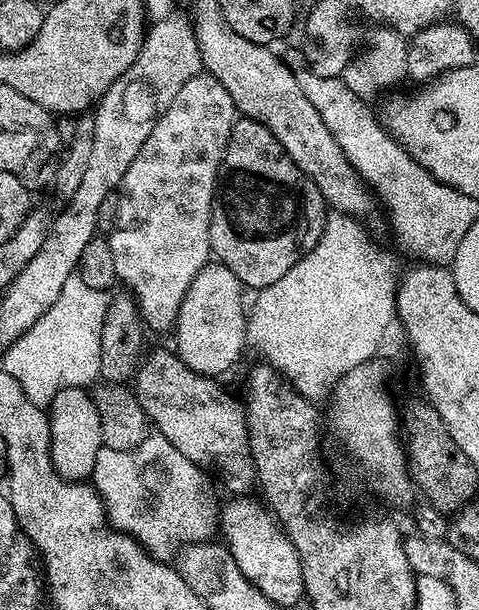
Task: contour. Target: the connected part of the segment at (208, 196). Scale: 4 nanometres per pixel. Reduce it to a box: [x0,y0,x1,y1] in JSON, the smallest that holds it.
[107,73,238,332]

